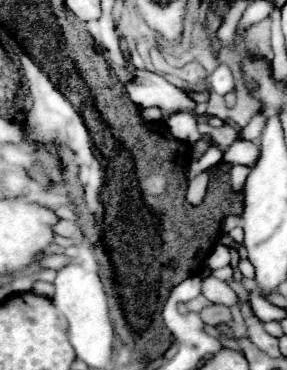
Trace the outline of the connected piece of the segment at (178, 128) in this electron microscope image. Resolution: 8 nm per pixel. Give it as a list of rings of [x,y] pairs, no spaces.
[[[176,113],[176,115],[172,115],[172,117],[166,121],[166,125],[168,125],[170,133],[172,133],[176,139],[180,139],[180,141],[196,143],[196,141],[202,137],[202,135],[198,133],[198,129],[196,129],[198,121],[196,121],[196,117],[192,117],[190,113]]]

